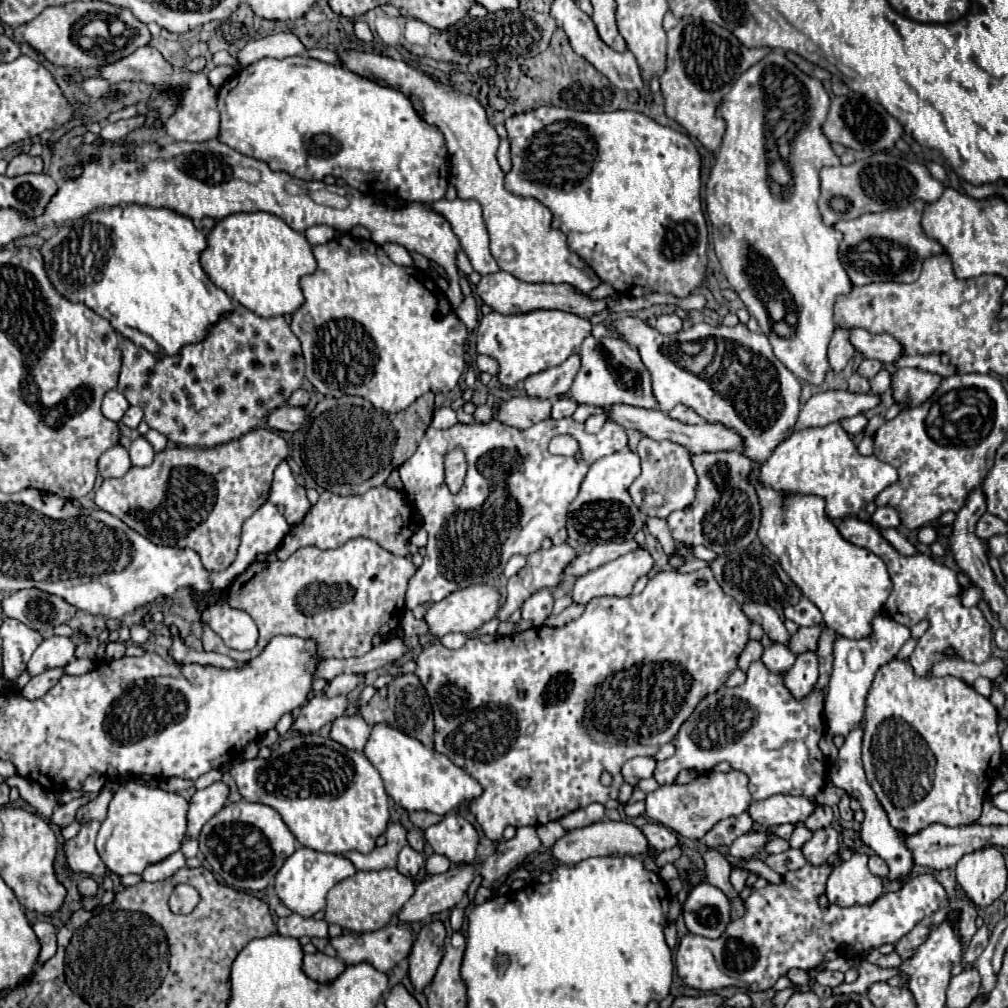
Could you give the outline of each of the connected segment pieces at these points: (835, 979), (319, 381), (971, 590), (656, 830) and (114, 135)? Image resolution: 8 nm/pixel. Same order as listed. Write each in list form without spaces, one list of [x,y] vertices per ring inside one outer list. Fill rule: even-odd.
[[[822,971],[816,975],[816,981],[820,985],[828,985],[828,987],[838,987],[844,981],[844,973],[840,971]]]
[[[344,233],[340,237],[334,237],[332,241],[328,241],[328,245],[318,245],[314,247],[314,257],[318,261],[318,267],[312,275],[302,277],[300,285],[306,297],[306,303],[292,315],[292,333],[300,339],[302,343],[302,351],[304,351],[304,363],[306,363],[306,379],[316,387],[318,393],[328,395],[328,397],[342,397],[342,395],[358,395],[368,399],[376,409],[382,409],[386,413],[398,413],[404,411],[406,407],[410,407],[418,397],[422,397],[424,393],[432,391],[452,391],[458,387],[458,381],[464,373],[464,341],[466,341],[466,327],[464,323],[456,317],[448,297],[444,295],[444,291],[438,289],[438,285],[434,283],[434,279],[418,269],[418,267],[402,267],[392,263],[392,259],[382,251],[380,245],[372,243],[372,241],[358,241],[354,239],[350,233]]]
[[[971,585],[964,589],[961,594],[961,602],[965,607],[976,606],[982,600],[982,593],[980,589]]]
[[[646,823],[644,827],[640,827],[640,831],[648,839],[648,847],[654,849],[654,851],[672,849],[676,845],[676,835],[660,823]]]
[[[132,117],[126,121],[116,121],[116,123],[106,123],[100,131],[100,139],[104,143],[116,143],[122,141],[130,131],[134,131],[136,127],[140,127],[144,123],[144,117]]]

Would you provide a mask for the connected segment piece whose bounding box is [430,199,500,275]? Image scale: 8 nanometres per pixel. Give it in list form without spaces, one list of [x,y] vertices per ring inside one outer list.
[[[440,199],[440,201],[434,201],[430,209],[440,213],[452,225],[452,231],[458,235],[460,245],[464,253],[468,255],[476,273],[490,275],[490,273],[500,271],[488,247],[488,231],[482,221],[482,209],[478,201]]]

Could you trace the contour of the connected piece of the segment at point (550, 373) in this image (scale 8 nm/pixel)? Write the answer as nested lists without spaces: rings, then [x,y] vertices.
[[[572,355],[568,361],[564,361],[558,367],[546,369],[546,371],[536,373],[536,375],[530,375],[524,381],[526,395],[528,397],[538,397],[538,399],[562,397],[562,395],[568,393],[578,369],[580,369],[580,357]]]

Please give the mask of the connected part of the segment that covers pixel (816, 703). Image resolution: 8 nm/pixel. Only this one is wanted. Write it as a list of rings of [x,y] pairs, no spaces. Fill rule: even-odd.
[[[822,631],[816,651],[820,659],[820,677],[812,693],[800,701],[796,701],[784,687],[784,677],[770,673],[762,661],[754,661],[748,667],[742,685],[732,689],[722,687],[704,697],[674,737],[676,753],[666,761],[656,763],[654,779],[660,785],[672,785],[684,769],[704,775],[726,759],[734,769],[748,773],[750,793],[756,801],[778,793],[802,795],[808,801],[816,801],[818,791],[826,785],[828,773],[828,761],[820,753],[818,741],[824,735],[822,689],[828,685],[832,673],[834,639],[834,631]]]

